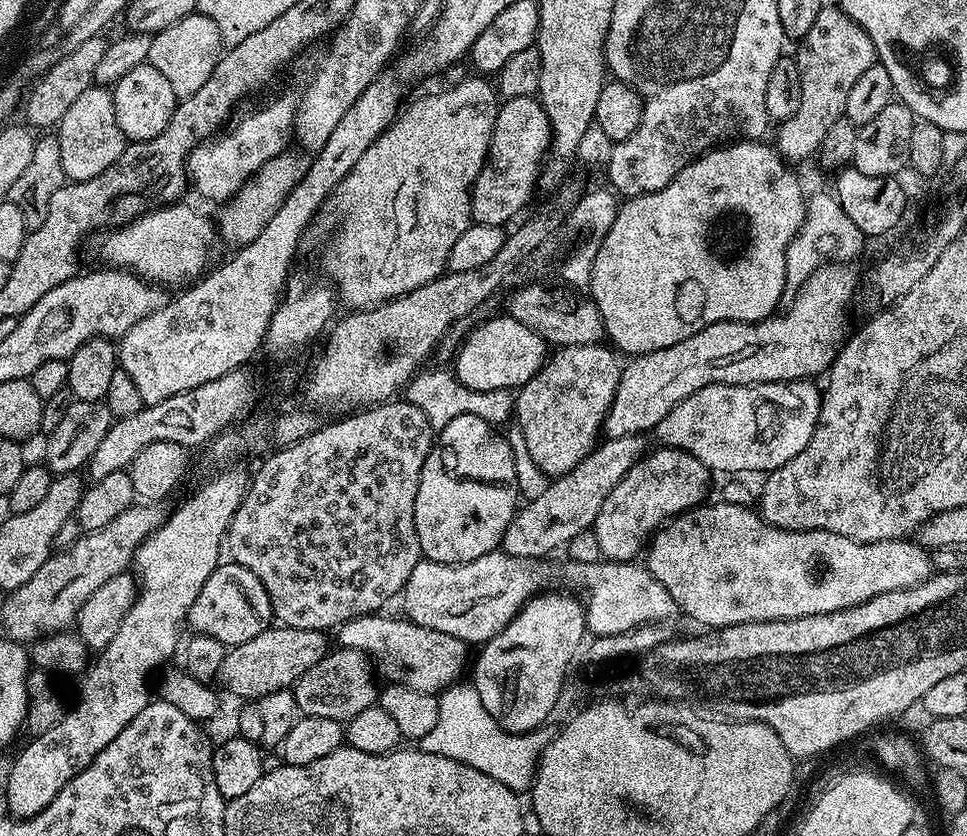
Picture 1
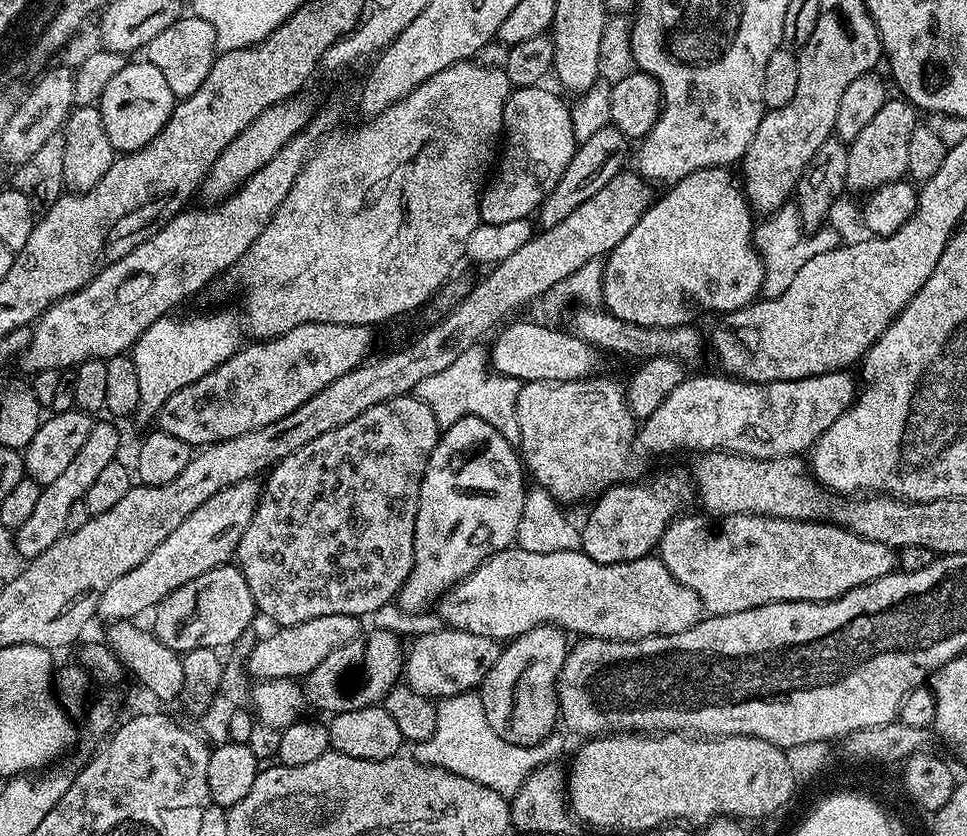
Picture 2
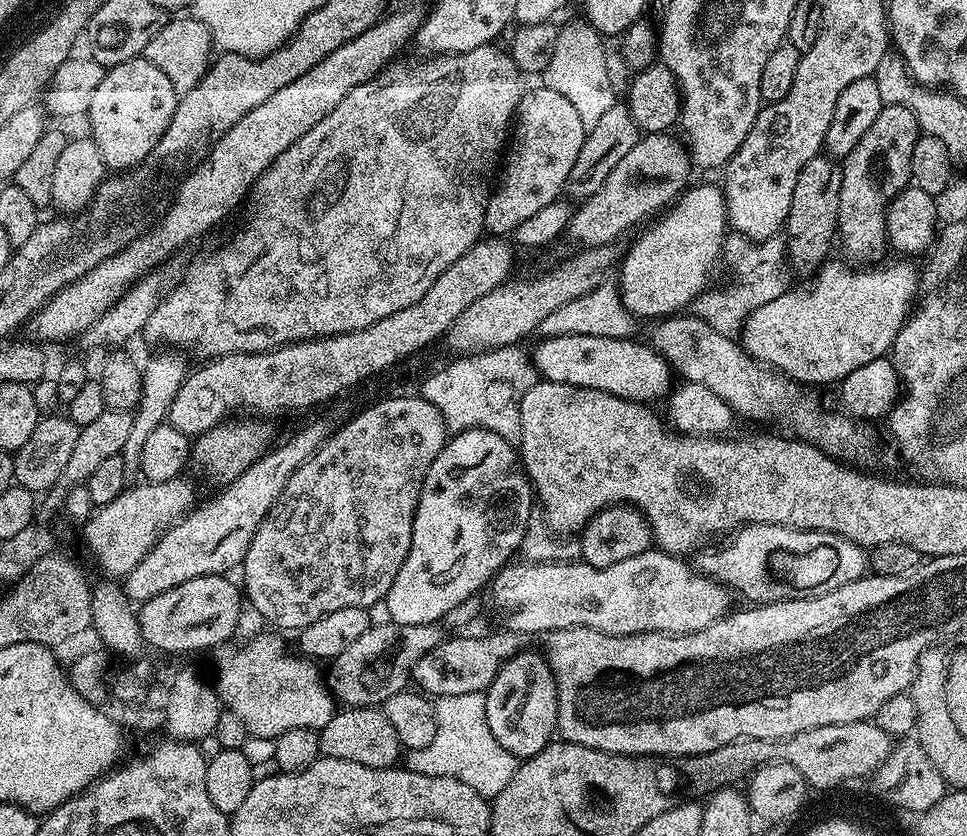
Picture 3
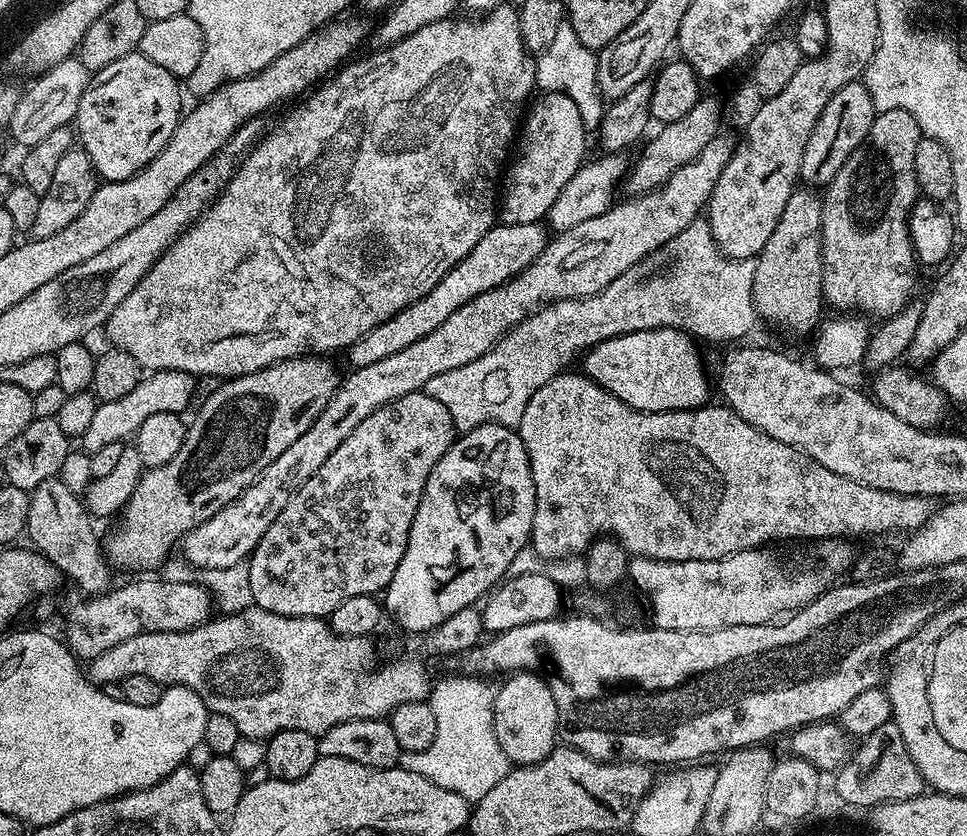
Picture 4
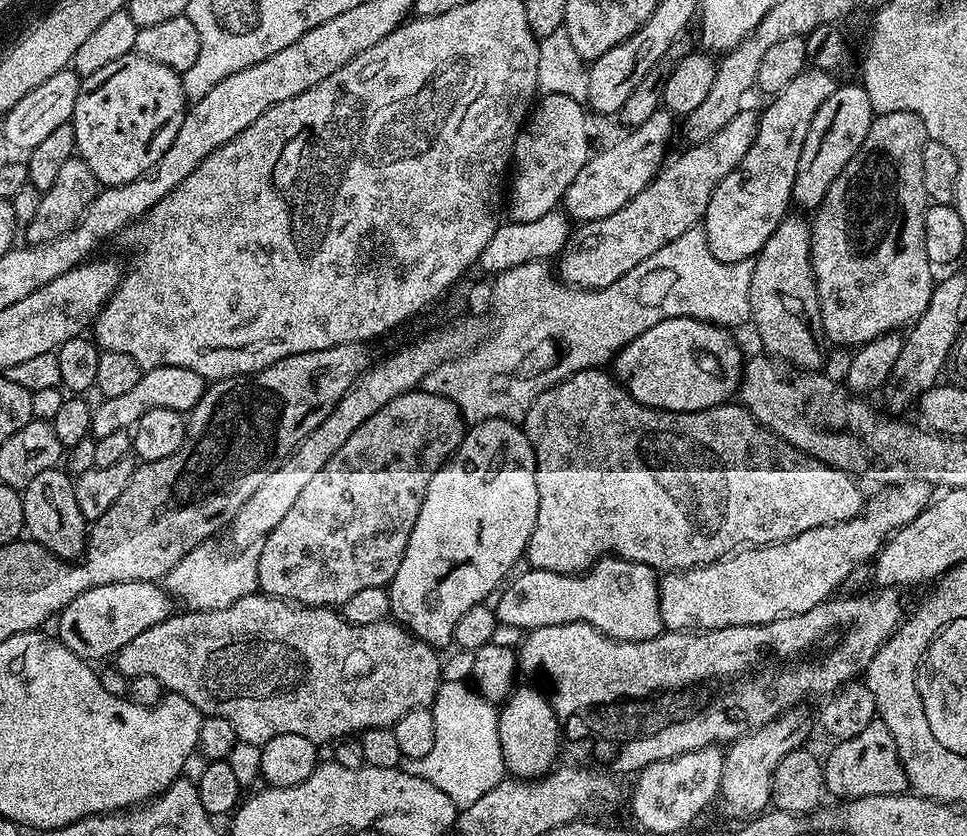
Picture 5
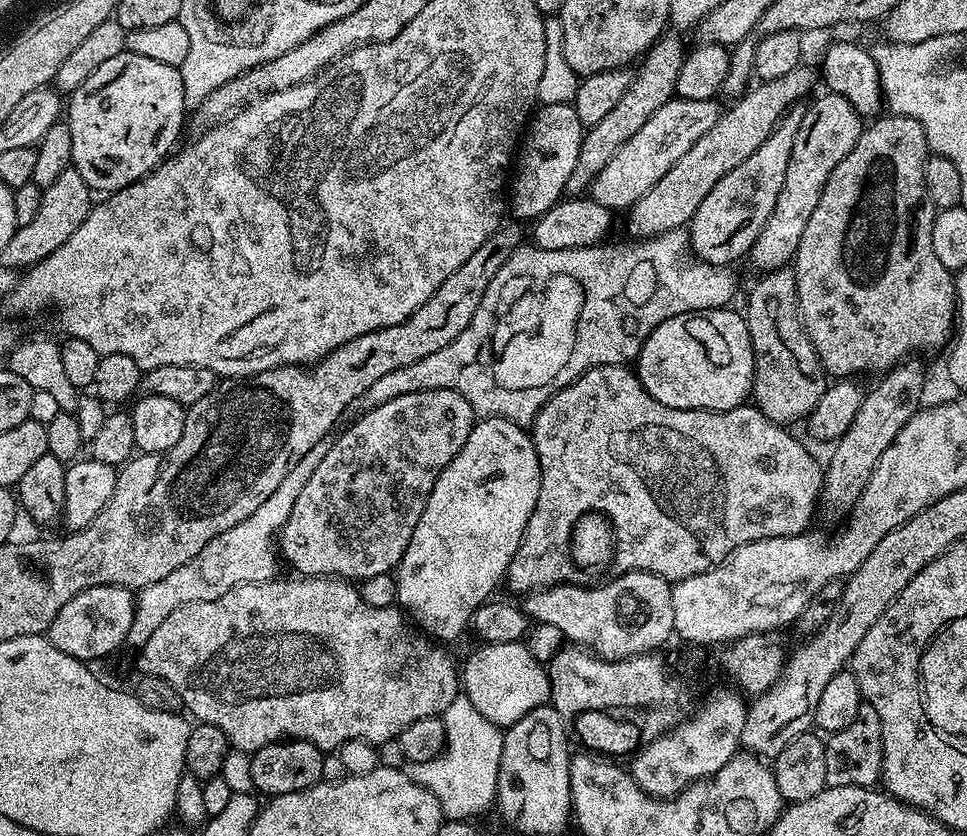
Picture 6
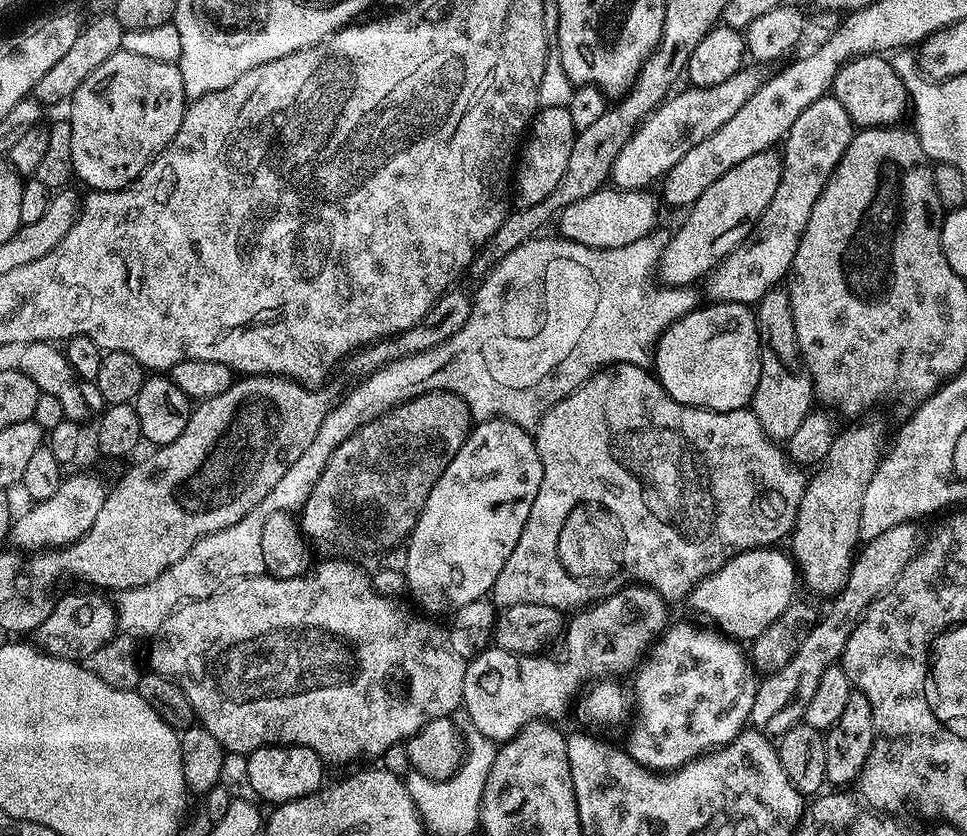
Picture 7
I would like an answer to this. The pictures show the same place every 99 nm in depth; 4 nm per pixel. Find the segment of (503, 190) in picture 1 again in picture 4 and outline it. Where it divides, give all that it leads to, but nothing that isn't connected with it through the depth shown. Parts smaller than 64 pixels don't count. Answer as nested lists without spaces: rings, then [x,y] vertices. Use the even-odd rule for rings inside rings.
[[[546,92],[537,95],[531,104],[532,109],[529,112],[527,109],[518,132],[518,147],[511,161],[512,169],[510,164],[502,180],[502,195],[498,200],[498,220],[501,224],[541,223],[566,182],[574,177],[586,160],[586,129],[582,114],[578,114],[578,106],[574,106],[572,99],[561,92]]]

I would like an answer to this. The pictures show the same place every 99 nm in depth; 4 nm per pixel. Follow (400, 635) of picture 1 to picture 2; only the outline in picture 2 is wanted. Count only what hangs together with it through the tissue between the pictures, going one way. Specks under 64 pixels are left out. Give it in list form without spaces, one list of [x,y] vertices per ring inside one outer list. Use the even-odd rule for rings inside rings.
[[[440,626],[437,632],[424,632],[412,645],[407,645],[402,680],[418,694],[433,698],[471,692],[484,683],[490,666],[498,662],[500,650],[501,645],[490,638],[470,634],[463,628]]]

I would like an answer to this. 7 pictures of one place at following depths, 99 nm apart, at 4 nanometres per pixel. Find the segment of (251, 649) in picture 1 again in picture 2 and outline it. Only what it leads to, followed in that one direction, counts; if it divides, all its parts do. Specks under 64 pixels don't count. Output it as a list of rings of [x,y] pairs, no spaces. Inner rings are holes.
[[[325,614],[323,618],[310,618],[310,622],[298,622],[289,628],[277,627],[273,636],[268,636],[253,646],[252,653],[248,656],[248,672],[256,682],[306,677],[310,674],[310,670],[314,670],[314,666],[319,666],[328,655],[334,654],[334,650],[338,650],[338,646],[346,646],[346,642],[354,642],[354,638],[361,635],[360,624],[362,624],[362,620],[359,616]]]

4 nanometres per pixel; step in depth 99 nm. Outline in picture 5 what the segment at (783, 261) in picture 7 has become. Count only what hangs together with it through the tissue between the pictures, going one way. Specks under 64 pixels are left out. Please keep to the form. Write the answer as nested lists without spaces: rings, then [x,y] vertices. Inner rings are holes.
[[[841,83],[834,90],[834,94],[830,94],[830,98],[826,98],[826,102],[818,106],[818,114],[814,114],[814,122],[810,122],[810,131],[806,133],[806,146],[802,146],[802,158],[798,158],[798,174],[794,174],[792,204],[795,207],[809,210],[820,207],[834,178],[842,174],[846,162],[850,162],[858,146],[866,142],[866,134],[873,119],[870,98],[859,83]]]

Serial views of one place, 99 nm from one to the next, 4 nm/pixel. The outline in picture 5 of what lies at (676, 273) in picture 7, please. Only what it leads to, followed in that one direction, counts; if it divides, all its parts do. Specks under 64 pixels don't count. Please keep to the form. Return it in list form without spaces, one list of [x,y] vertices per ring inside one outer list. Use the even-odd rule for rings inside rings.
[[[809,67],[786,90],[775,93],[764,113],[759,113],[756,137],[750,150],[746,150],[746,158],[718,182],[706,206],[702,227],[710,254],[718,262],[752,260],[789,215],[794,174],[798,174],[798,158],[802,158],[802,146],[806,146],[806,133],[810,131],[810,122],[814,122],[814,114],[818,114],[818,106],[834,94],[838,86],[836,79],[833,73]]]

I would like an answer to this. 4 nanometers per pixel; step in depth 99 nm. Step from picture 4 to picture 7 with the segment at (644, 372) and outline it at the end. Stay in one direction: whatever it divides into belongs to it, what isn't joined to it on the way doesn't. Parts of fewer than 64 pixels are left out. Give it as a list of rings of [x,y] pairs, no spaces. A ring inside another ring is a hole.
[[[738,302],[705,303],[678,318],[660,336],[654,353],[654,375],[674,398],[691,408],[729,412],[748,408],[760,377],[760,335],[755,311]]]

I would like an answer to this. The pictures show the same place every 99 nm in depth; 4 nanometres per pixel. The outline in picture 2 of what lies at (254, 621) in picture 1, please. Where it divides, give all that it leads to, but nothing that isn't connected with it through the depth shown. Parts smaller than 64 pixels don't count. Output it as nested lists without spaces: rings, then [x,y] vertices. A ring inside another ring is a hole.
[[[229,562],[198,574],[198,578],[174,590],[156,605],[154,615],[151,631],[170,650],[183,654],[199,648],[224,650],[251,626],[258,609],[246,578],[235,563]]]

